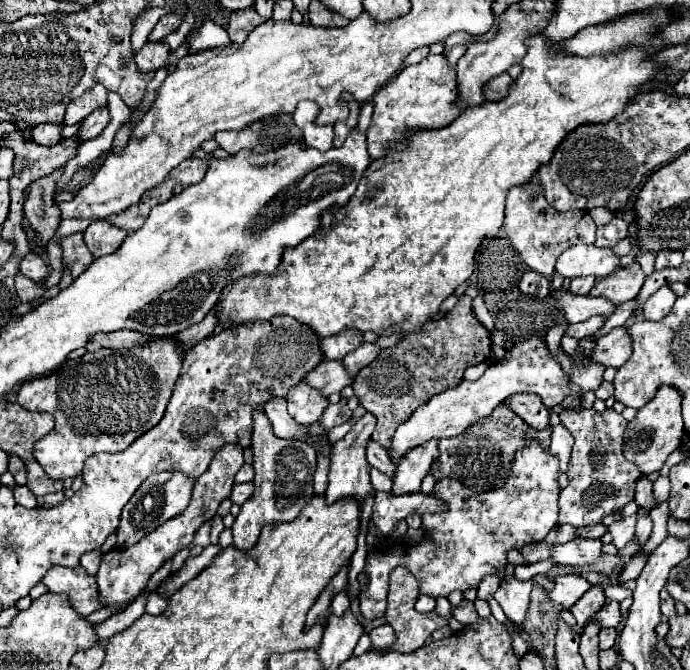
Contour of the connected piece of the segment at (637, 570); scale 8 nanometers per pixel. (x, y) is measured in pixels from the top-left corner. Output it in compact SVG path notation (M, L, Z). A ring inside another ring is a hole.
M635 558L635 560L625 568L625 572L623 572L623 582L625 582L625 580L635 580L635 578L641 574L643 566L645 566L645 560L643 560L643 558Z

